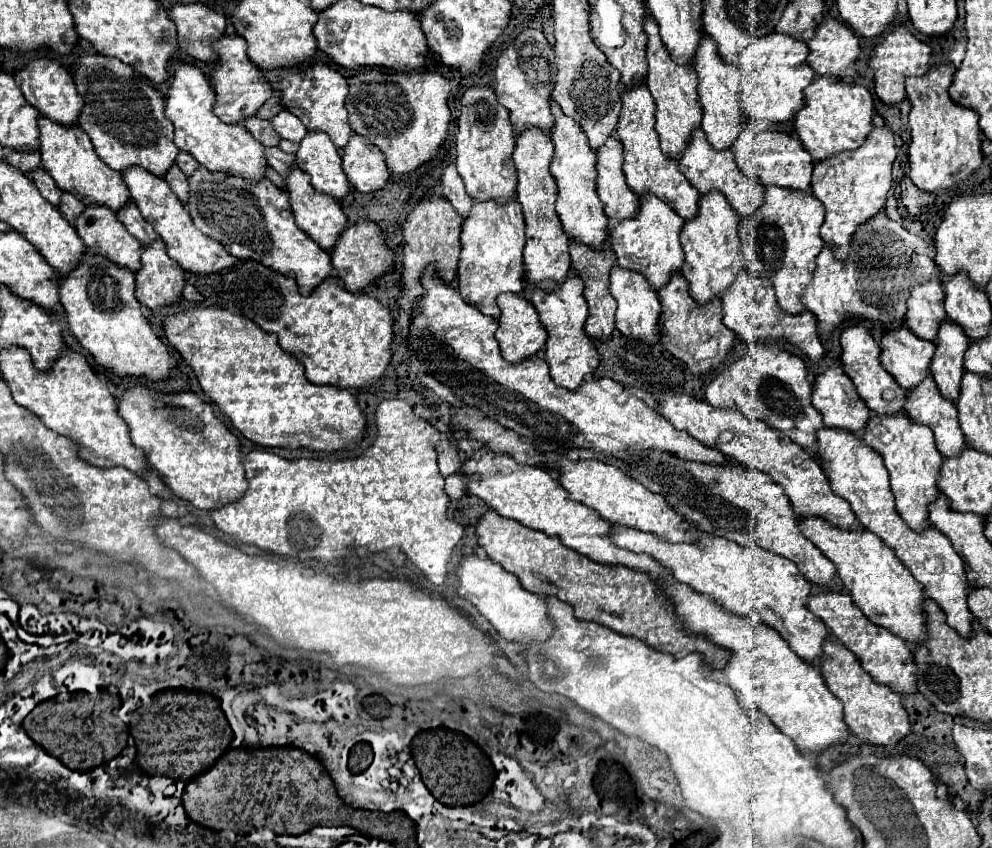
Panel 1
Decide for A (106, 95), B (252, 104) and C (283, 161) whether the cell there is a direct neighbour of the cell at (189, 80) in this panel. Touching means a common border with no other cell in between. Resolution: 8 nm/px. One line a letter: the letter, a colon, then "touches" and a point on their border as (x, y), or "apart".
A: touches (172, 124)
B: touches (214, 111)
C: touches (264, 156)

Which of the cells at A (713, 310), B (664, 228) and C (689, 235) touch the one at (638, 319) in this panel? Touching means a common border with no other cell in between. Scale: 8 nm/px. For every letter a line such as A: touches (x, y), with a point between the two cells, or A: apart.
A: touches (659, 315)
B: touches (639, 272)
C: apart

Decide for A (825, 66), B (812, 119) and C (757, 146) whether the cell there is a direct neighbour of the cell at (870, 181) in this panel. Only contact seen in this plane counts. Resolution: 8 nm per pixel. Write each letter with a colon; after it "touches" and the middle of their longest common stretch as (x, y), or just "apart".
A: apart
B: touches (847, 149)
C: touches (811, 176)

